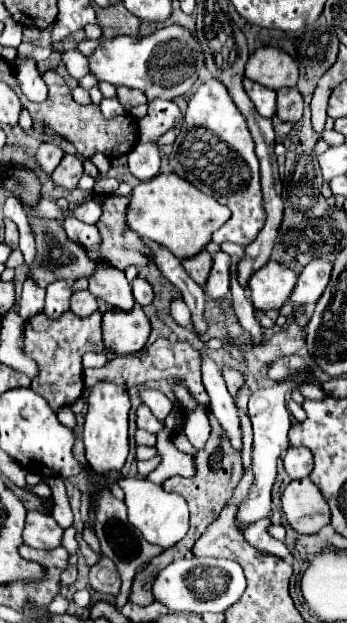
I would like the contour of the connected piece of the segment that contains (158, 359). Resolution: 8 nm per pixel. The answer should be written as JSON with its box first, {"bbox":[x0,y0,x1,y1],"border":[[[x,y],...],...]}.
{"bbox":[83,338,209,408],"border":[[[161,338],[161,340],[157,340],[155,344],[151,344],[147,350],[143,350],[139,354],[117,356],[101,368],[93,368],[93,370],[83,372],[83,380],[87,384],[107,380],[107,382],[113,382],[113,384],[121,384],[125,390],[129,390],[133,386],[139,386],[143,382],[149,382],[149,380],[165,380],[165,378],[167,380],[183,378],[183,382],[189,388],[189,392],[193,394],[193,398],[197,398],[197,402],[201,402],[205,408],[209,408],[209,396],[207,396],[207,390],[201,382],[201,354],[197,350],[193,350],[187,342],[171,344],[169,340]]]}

